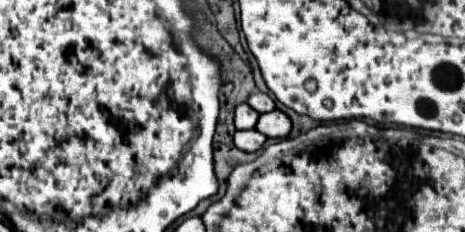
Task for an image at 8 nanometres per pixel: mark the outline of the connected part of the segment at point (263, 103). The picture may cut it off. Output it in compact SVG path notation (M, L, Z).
M253 92L253 94L249 96L247 104L249 104L251 108L255 108L259 114L275 110L275 102L273 102L273 100L271 100L267 94L263 94L263 92Z

